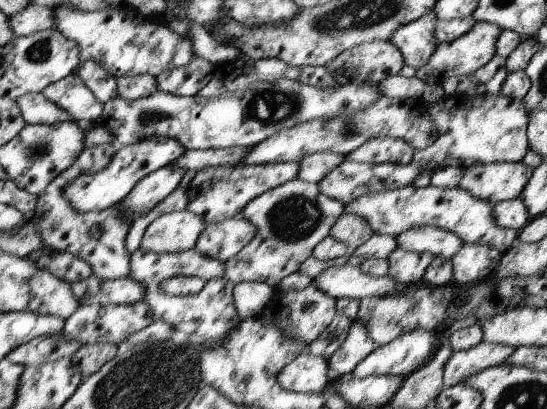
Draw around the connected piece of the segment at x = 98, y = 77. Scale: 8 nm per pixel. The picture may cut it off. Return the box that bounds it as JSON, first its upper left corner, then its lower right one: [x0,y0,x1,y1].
[72,60,117,104]

